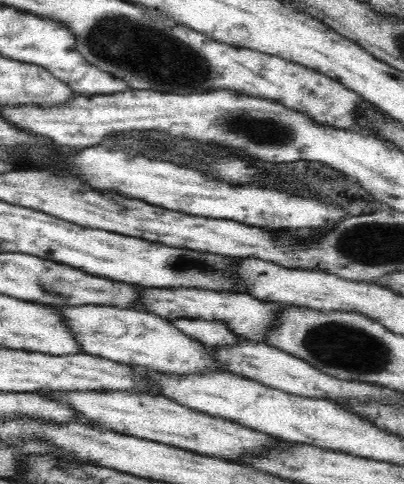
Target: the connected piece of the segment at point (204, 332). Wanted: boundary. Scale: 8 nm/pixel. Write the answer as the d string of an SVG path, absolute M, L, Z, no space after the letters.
M186 319L173 320L173 325L182 331L184 335L197 339L207 347L224 348L233 346L242 341L240 336L233 334L222 323L209 323L202 319Z

